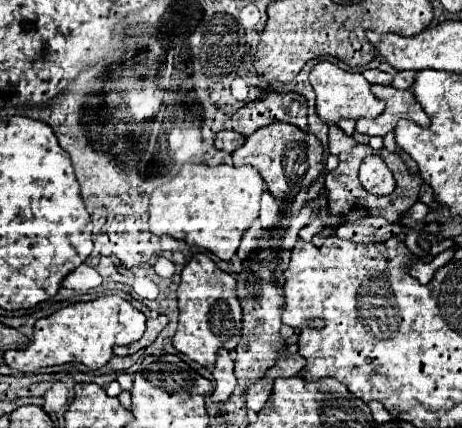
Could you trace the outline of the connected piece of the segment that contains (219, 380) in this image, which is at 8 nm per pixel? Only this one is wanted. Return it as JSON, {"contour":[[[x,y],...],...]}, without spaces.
{"contour":[[[220,349],[218,359],[214,363],[212,375],[216,379],[216,389],[212,393],[212,401],[228,401],[230,393],[236,387],[236,375],[234,375],[234,361],[230,357],[230,351]]]}

